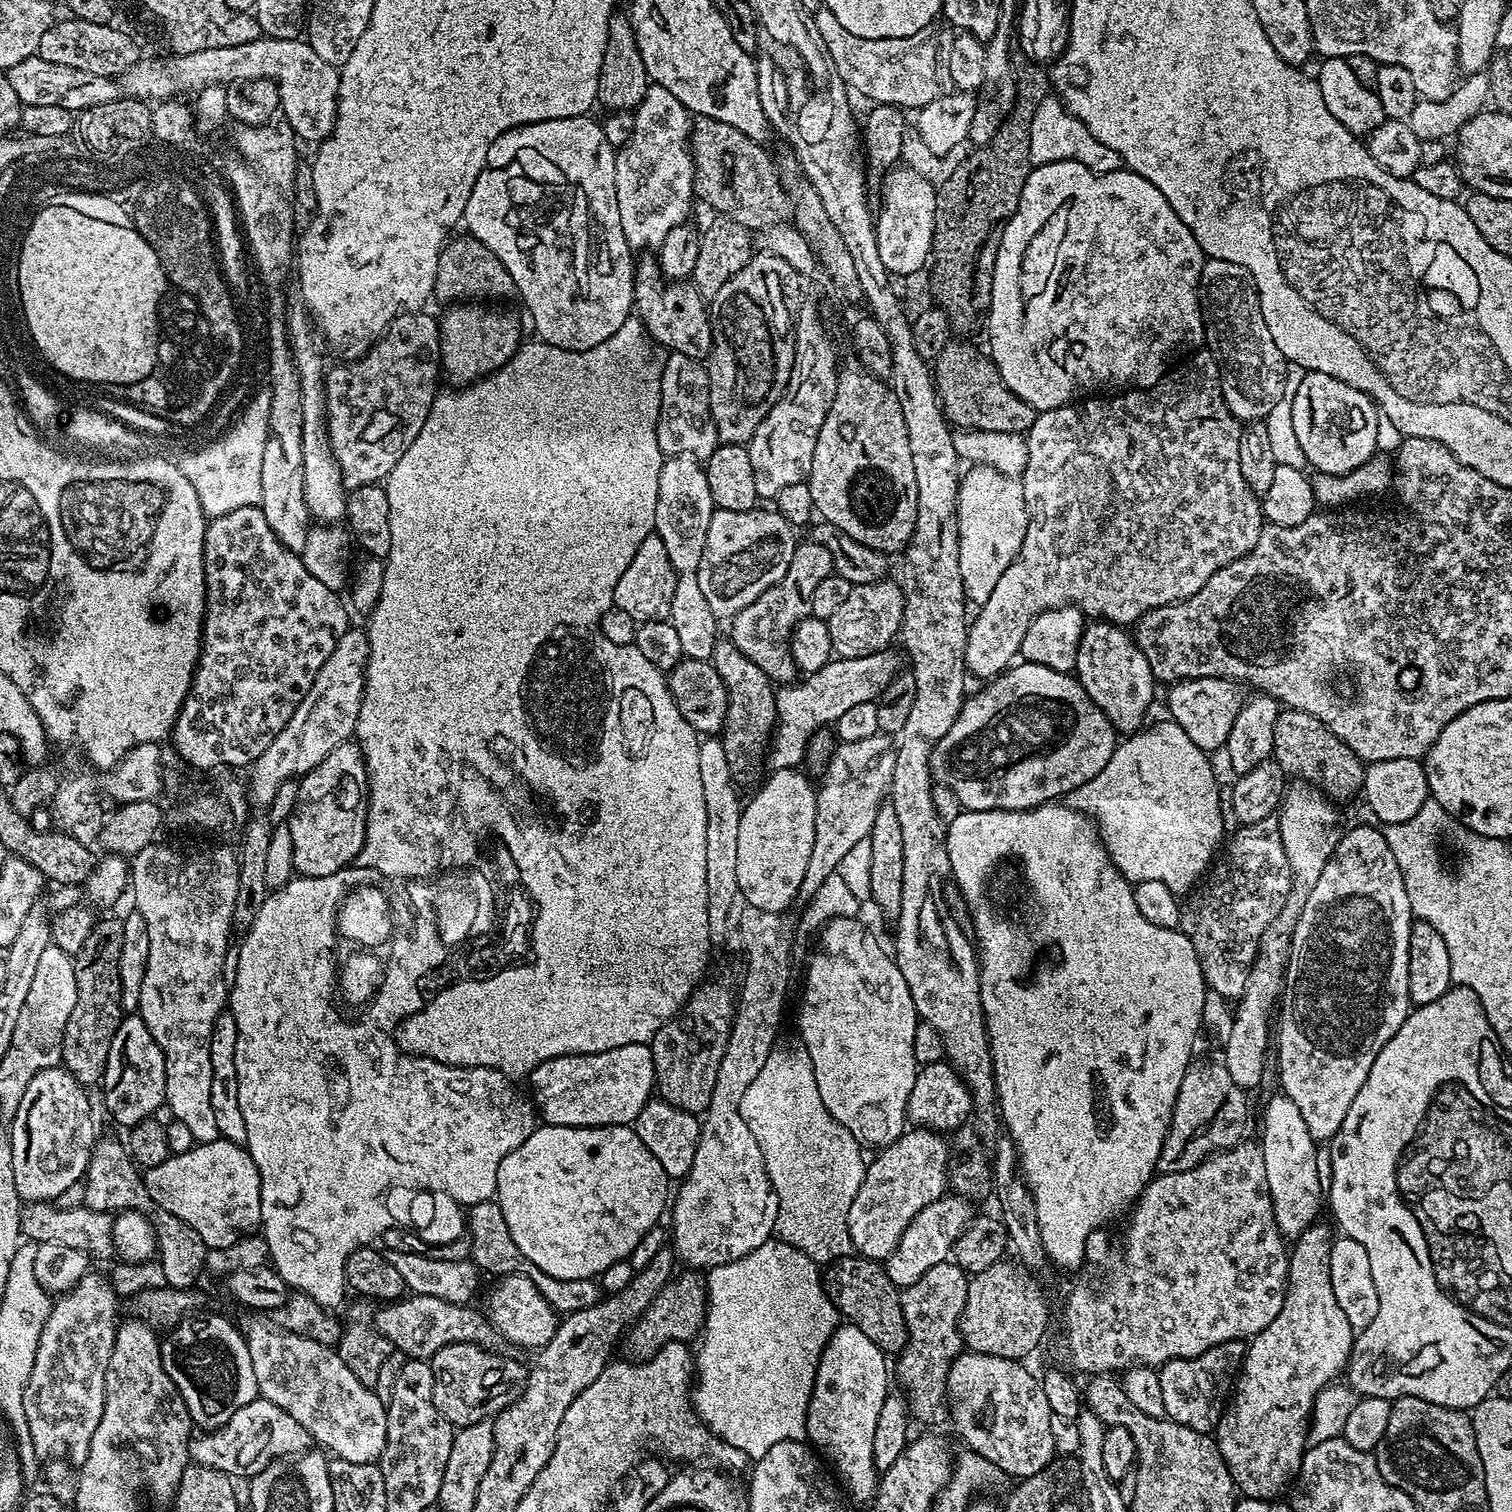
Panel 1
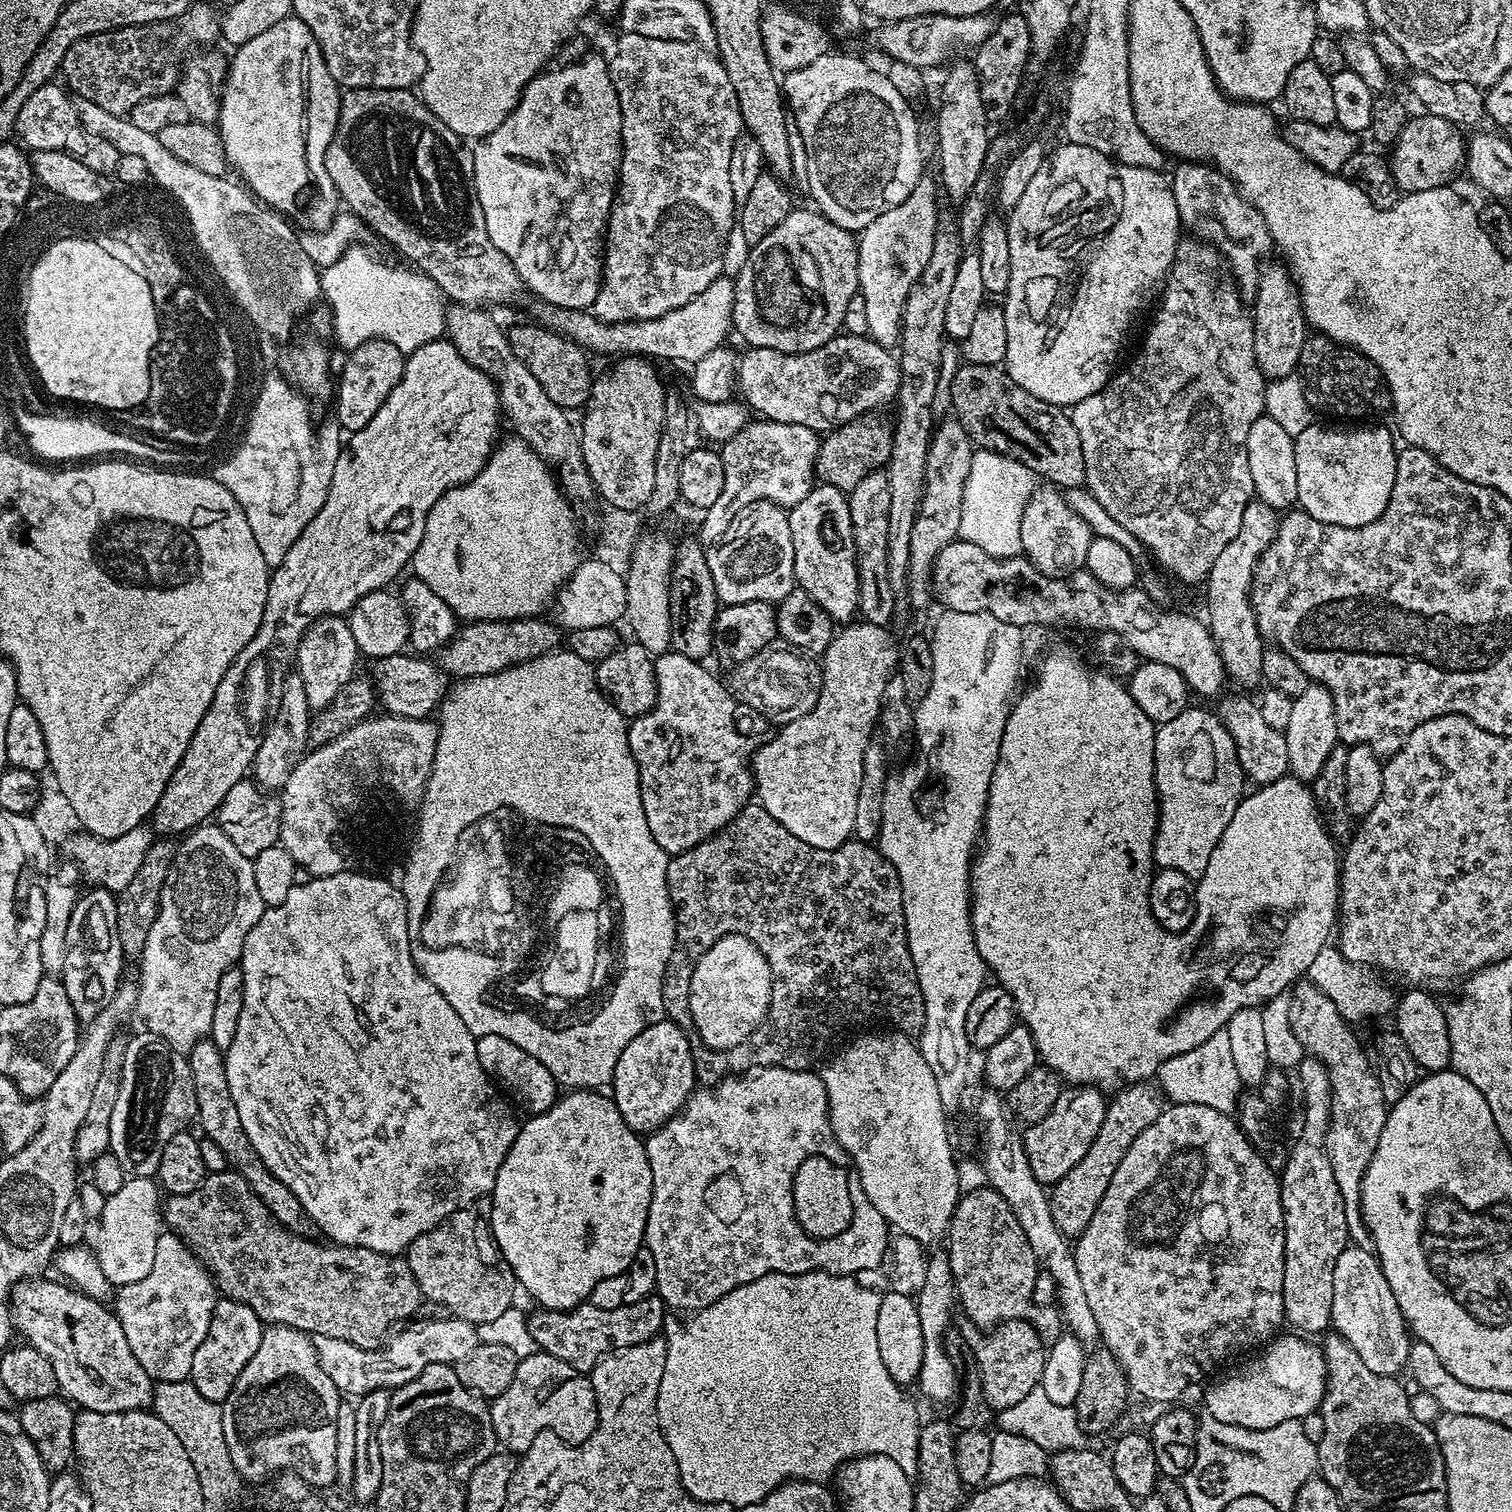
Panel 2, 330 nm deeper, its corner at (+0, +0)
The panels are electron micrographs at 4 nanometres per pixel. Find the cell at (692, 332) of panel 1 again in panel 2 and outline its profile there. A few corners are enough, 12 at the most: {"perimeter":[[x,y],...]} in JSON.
{"perimeter":[[867,335],[749,347],[738,392],[763,419],[827,434],[895,401]]}

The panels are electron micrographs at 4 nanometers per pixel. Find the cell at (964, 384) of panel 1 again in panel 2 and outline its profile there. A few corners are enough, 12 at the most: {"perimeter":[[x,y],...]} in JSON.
{"perimeter":[[851,420],[821,439],[819,483],[850,490],[883,469],[893,425]]}

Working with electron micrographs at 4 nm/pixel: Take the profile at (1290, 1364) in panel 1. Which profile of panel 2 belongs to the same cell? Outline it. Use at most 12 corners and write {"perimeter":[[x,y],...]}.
{"perimeter":[[1301,1062],[1304,1125],[1278,1176],[1284,1310],[1328,1314],[1350,1241],[1326,1150],[1332,1091]]}

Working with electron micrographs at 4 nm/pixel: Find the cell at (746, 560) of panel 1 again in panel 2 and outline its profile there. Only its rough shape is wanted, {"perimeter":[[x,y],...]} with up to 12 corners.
{"perimeter":[[743,508],[707,549],[721,605],[797,587],[788,512]]}

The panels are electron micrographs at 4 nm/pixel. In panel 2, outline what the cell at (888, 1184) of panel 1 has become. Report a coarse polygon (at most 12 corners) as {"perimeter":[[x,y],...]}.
{"perimeter":[[1068,1086],[1023,1129],[1040,1184],[1086,1158],[1107,1109],[1101,1089]]}

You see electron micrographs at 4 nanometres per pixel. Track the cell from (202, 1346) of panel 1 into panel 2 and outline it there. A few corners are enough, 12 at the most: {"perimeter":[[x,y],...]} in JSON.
{"perimeter":[[217,1299],[190,1381],[222,1402],[254,1358],[265,1325]]}

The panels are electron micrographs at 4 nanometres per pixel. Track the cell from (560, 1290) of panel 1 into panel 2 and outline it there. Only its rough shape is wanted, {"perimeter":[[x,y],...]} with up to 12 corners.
{"perimeter":[[655,1294],[527,1317],[537,1349],[588,1374],[661,1335]]}

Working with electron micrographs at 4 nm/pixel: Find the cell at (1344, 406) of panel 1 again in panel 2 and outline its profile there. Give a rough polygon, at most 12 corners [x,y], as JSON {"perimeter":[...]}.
{"perimeter":[[1313,422],[1294,437],[1296,504],[1374,522],[1394,490],[1391,427]]}

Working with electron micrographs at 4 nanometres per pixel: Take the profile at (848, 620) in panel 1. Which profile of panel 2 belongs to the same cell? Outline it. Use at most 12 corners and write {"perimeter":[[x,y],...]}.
{"perimeter":[[779,638],[733,667],[730,691],[776,726],[818,702],[822,670]]}

